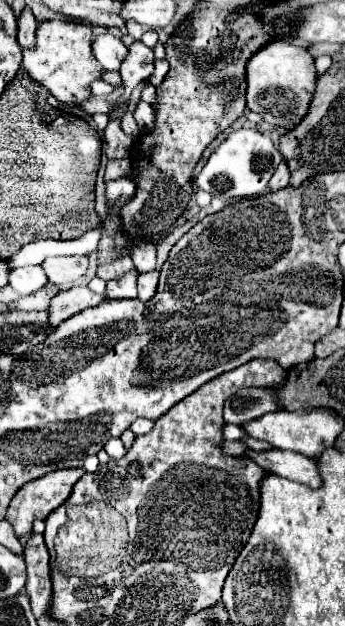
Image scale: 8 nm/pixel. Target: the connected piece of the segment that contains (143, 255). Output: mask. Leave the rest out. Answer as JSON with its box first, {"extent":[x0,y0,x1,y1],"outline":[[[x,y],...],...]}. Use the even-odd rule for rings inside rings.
{"extent":[132,241,156,273],"outline":[[[140,241],[132,249],[132,261],[138,271],[148,273],[156,269],[156,247],[150,241]]]}

